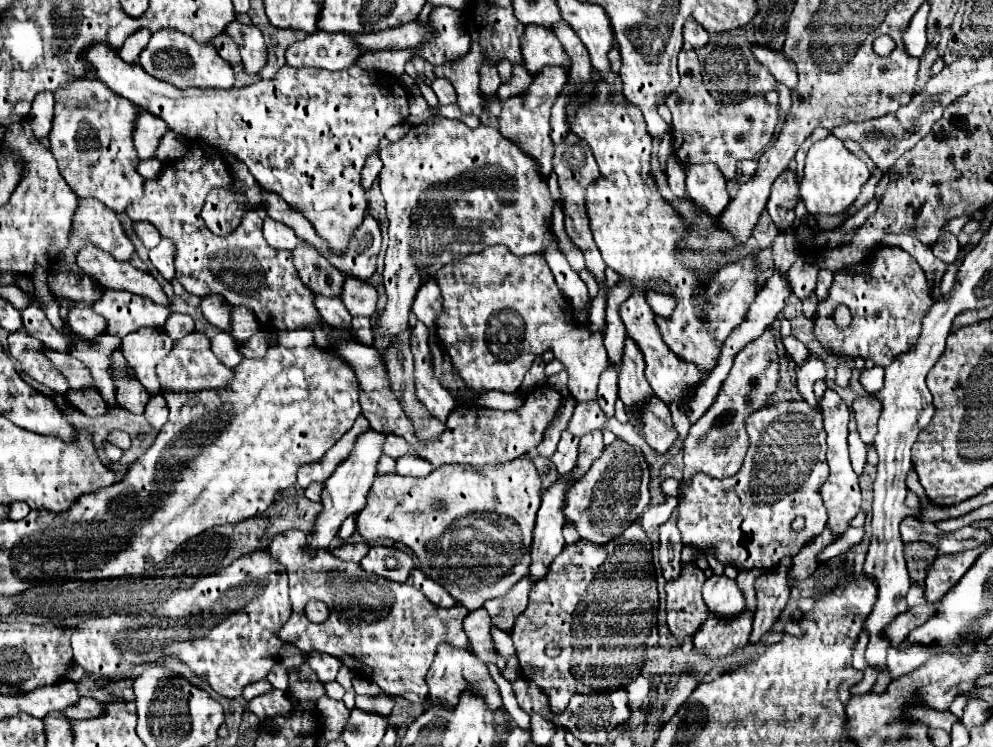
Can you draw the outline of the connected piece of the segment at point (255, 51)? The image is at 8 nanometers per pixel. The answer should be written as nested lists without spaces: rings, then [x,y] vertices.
[[[235,20],[227,26],[227,34],[241,46],[241,60],[245,72],[259,74],[267,64],[267,44],[261,30],[255,24],[241,24]]]

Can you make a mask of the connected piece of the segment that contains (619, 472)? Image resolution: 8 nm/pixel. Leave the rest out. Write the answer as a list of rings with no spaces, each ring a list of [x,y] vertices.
[[[615,440],[603,450],[601,458],[593,462],[589,472],[567,490],[563,516],[567,524],[577,528],[581,540],[607,544],[641,516],[649,500],[649,464],[645,462],[645,456],[623,440]]]

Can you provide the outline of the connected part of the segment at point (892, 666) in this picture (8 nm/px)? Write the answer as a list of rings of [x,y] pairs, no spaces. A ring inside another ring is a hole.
[[[911,646],[909,650],[897,650],[891,648],[887,654],[887,666],[893,678],[905,676],[909,672],[913,672],[915,668],[919,668],[925,660],[929,660],[931,656],[939,654],[941,650],[937,646]]]

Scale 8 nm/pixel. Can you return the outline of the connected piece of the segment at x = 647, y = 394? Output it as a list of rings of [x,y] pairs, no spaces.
[[[625,340],[623,362],[619,368],[619,398],[623,400],[627,412],[635,412],[635,404],[643,404],[653,396],[653,390],[643,374],[645,362],[639,346],[633,340]]]

